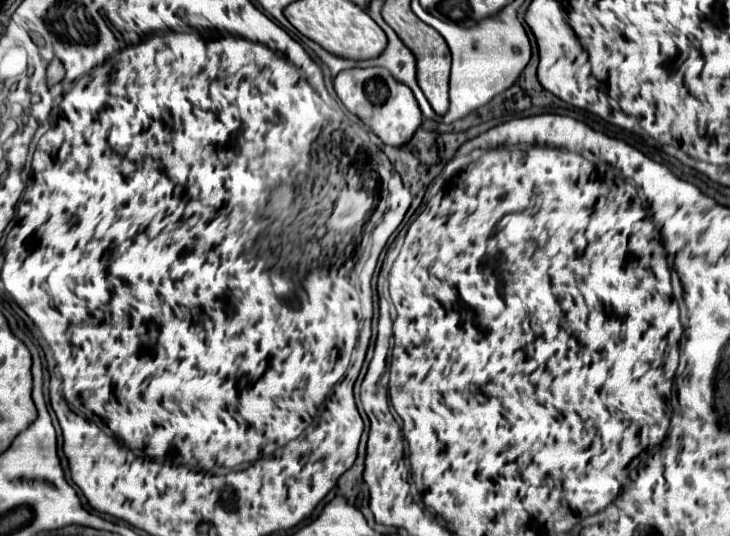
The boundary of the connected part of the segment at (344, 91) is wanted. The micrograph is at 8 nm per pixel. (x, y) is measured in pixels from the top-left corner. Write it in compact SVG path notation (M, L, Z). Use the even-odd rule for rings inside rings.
M371 67L371 69L347 69L335 77L335 91L341 103L355 115L363 115L365 109L365 125L387 145L405 145L413 133L419 129L423 117L419 105L409 87L395 81L387 69Z

